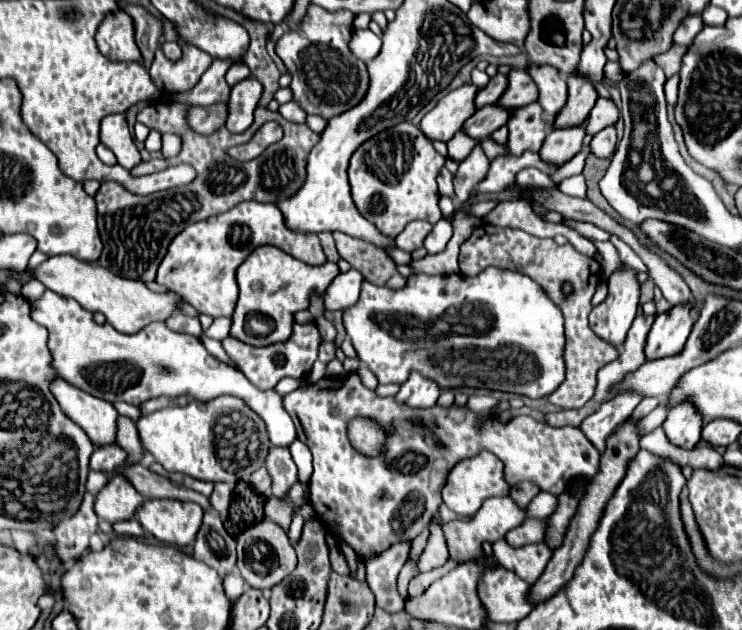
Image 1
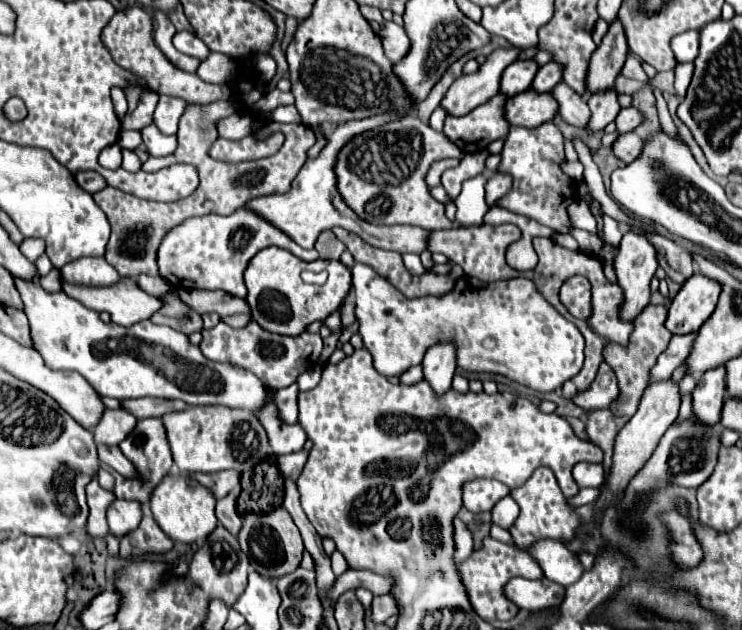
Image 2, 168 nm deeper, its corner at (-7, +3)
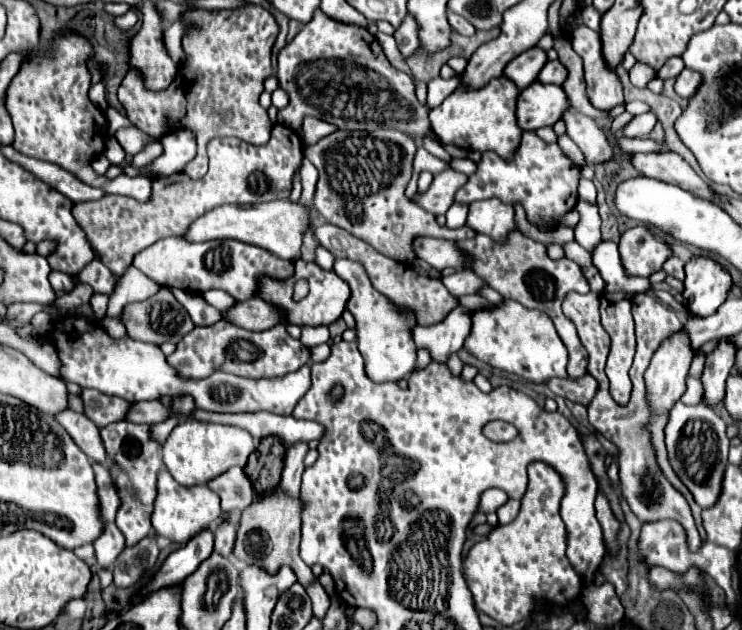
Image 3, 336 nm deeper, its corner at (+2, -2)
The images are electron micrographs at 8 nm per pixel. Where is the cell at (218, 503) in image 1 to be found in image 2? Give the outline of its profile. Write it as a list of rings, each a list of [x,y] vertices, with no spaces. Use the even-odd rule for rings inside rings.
[[[231,490],[231,494],[217,500],[217,520],[233,534],[237,534],[241,528],[241,516],[237,512],[237,496],[239,490]]]

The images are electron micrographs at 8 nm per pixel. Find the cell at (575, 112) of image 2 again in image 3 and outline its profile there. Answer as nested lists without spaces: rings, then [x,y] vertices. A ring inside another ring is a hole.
[[[572,107],[562,115],[562,119],[566,121],[566,127],[568,127],[566,133],[584,153],[584,161],[588,167],[606,163],[614,157],[608,135],[604,133],[604,129],[594,119],[574,111]]]

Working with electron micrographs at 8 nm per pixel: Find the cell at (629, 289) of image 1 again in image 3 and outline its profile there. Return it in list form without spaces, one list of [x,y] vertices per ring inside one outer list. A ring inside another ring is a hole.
[[[638,225],[628,229],[620,239],[620,255],[628,275],[650,277],[660,271],[664,261],[672,257],[672,247],[654,237],[654,233],[646,225]]]

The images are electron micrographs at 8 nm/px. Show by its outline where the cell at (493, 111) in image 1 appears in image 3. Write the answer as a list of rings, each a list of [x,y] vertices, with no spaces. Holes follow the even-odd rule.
[[[534,81],[518,97],[518,125],[524,131],[552,127],[566,109],[568,97],[562,85]]]

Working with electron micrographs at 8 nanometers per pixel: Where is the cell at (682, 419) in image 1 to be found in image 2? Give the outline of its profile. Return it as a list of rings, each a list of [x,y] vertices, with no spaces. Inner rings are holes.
[[[723,366],[709,370],[697,382],[693,390],[693,416],[703,426],[715,426],[721,420],[721,408],[725,402],[723,390]]]

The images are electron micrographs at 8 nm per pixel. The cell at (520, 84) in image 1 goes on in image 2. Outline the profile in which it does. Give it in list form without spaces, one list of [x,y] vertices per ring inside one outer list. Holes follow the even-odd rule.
[[[549,62],[549,64],[541,66],[539,72],[535,74],[535,78],[531,82],[531,90],[539,92],[539,94],[549,92],[559,80],[561,80],[561,66],[555,62]]]

